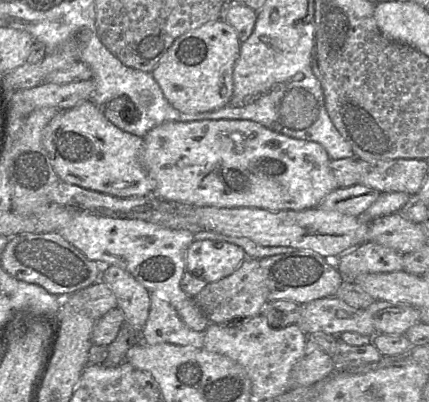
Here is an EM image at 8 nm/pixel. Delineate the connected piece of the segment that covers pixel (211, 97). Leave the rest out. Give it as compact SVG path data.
M223 19L208 22L178 37L151 72L165 98L186 114L214 111L225 106L233 94L233 69L240 54L241 42L236 30Z

